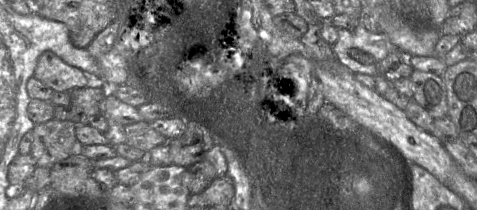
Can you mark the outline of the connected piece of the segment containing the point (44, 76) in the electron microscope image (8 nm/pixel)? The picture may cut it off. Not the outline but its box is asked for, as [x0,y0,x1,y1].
[34,51,92,92]

